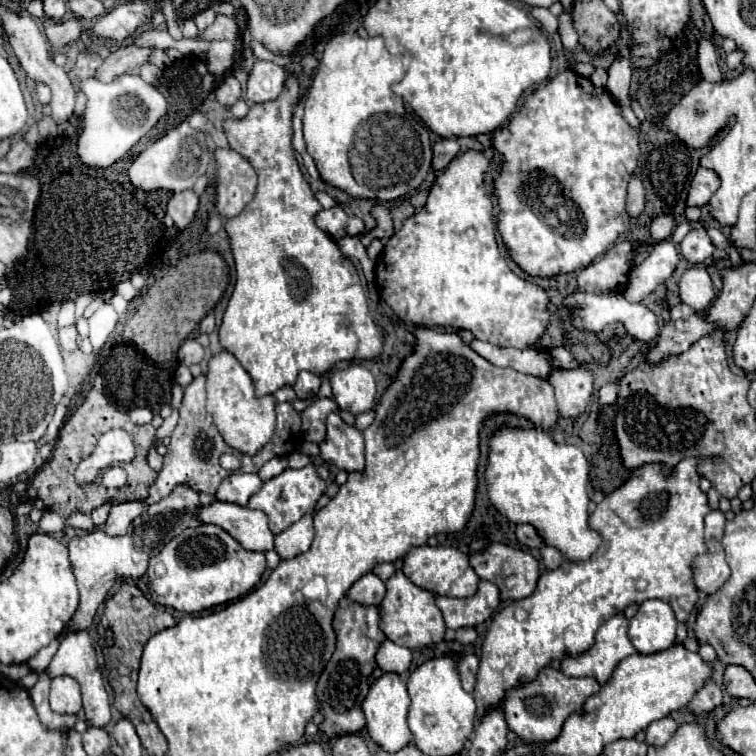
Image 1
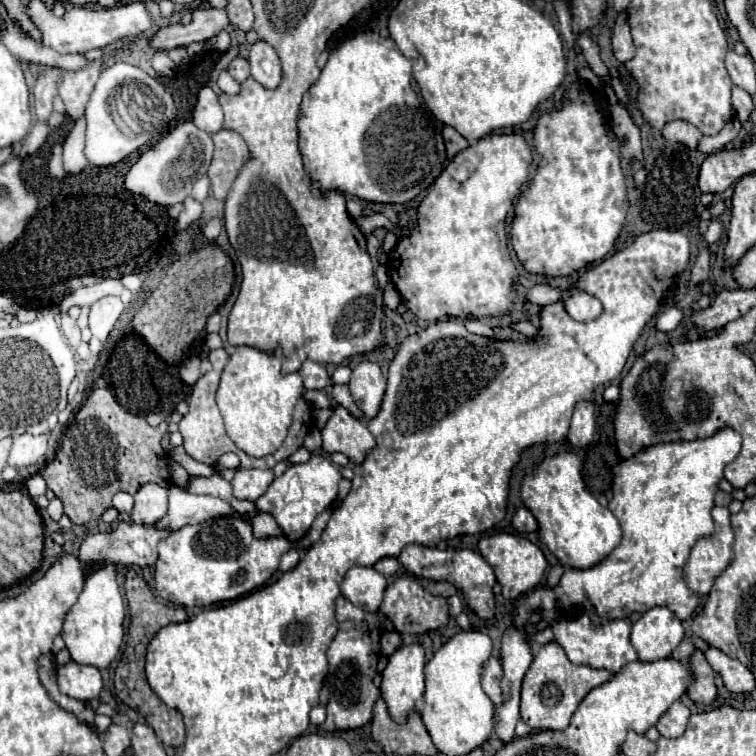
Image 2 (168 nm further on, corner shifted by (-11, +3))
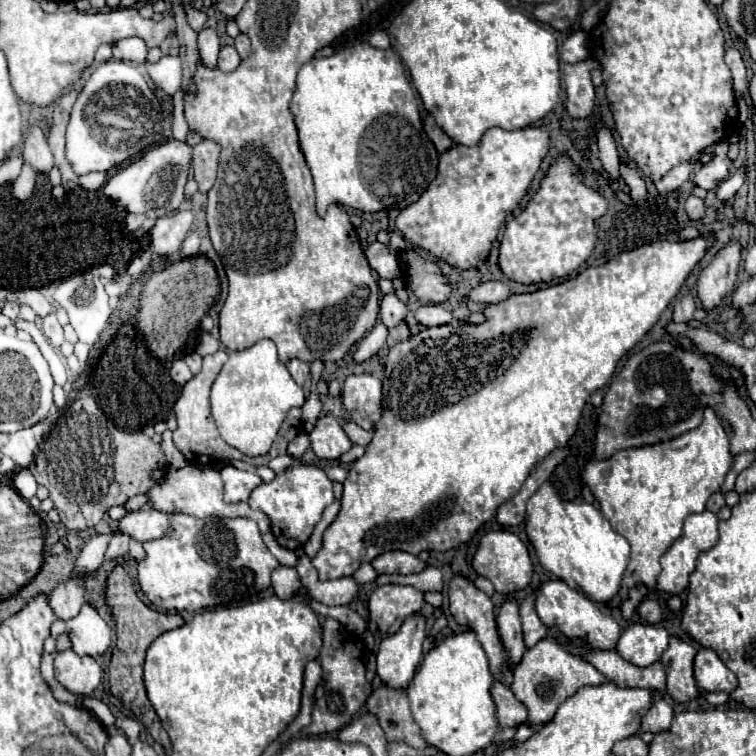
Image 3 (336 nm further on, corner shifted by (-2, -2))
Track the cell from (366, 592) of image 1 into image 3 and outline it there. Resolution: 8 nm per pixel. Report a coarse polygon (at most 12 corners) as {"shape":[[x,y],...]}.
{"shape":[[307,555],[297,561],[301,585],[323,605],[357,599],[353,577],[319,581]]}

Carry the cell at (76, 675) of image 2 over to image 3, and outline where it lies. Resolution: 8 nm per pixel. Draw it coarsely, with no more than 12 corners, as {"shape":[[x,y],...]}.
{"shape":[[73,649],[55,655],[55,677],[71,693],[87,697],[103,669]]}

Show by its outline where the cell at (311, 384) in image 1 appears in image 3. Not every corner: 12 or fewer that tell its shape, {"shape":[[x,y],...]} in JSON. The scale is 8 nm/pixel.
{"shape":[[289,359],[291,377],[305,385],[309,379],[309,365],[301,359]]}

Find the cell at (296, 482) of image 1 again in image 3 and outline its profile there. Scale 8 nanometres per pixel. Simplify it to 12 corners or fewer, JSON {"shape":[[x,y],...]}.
{"shape":[[293,465],[249,497],[285,549],[335,501],[323,469]]}

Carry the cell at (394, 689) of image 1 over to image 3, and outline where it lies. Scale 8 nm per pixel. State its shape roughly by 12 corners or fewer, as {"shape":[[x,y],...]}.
{"shape":[[407,617],[385,637],[377,675],[407,687],[421,661],[425,617]]}

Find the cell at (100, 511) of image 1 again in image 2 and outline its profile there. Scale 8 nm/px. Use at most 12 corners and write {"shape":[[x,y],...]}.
{"shape":[[118,492],[112,506],[120,512],[120,520],[128,520],[134,498],[128,492]]}

